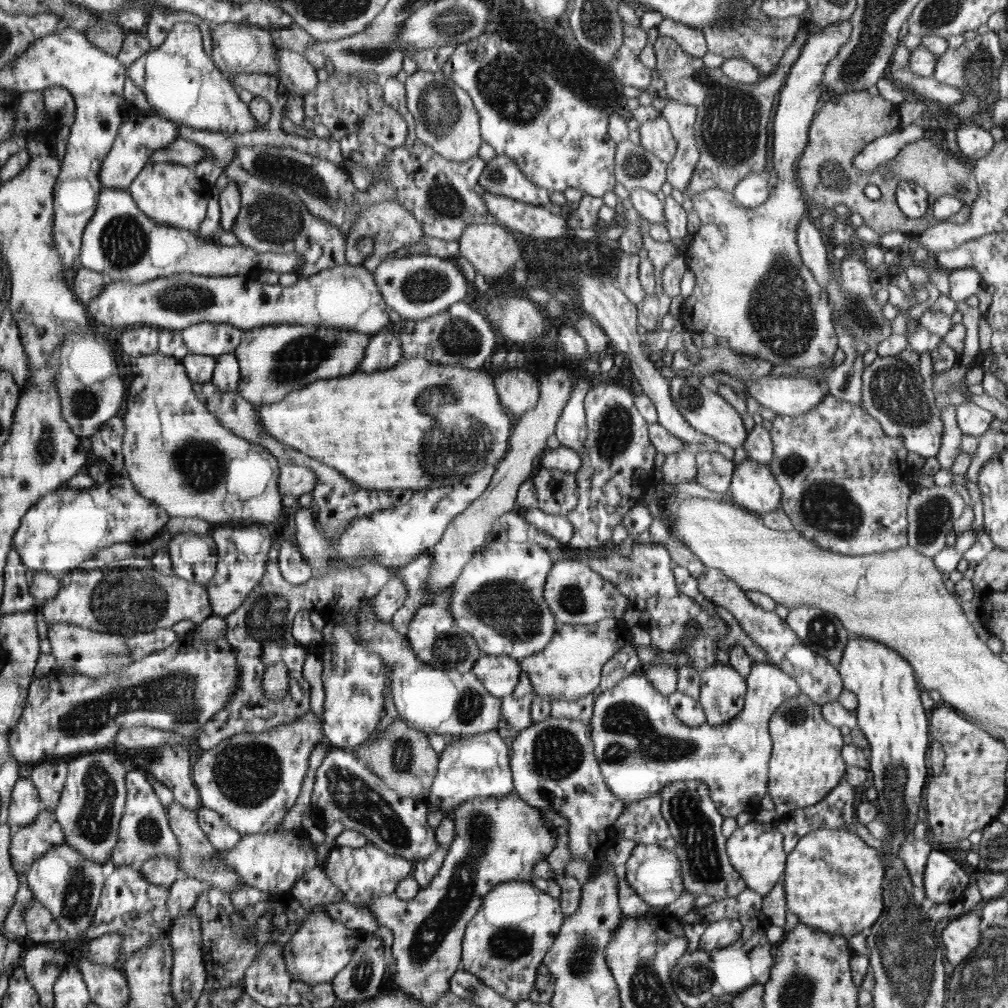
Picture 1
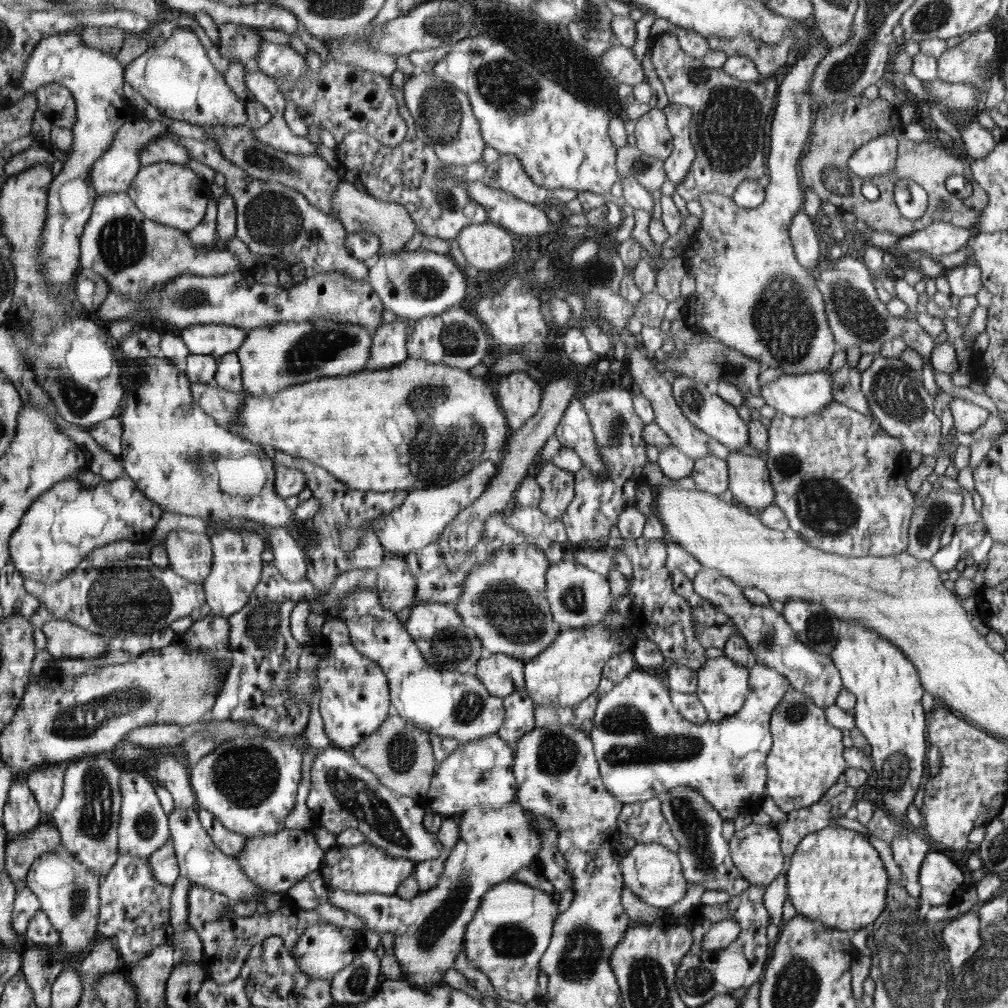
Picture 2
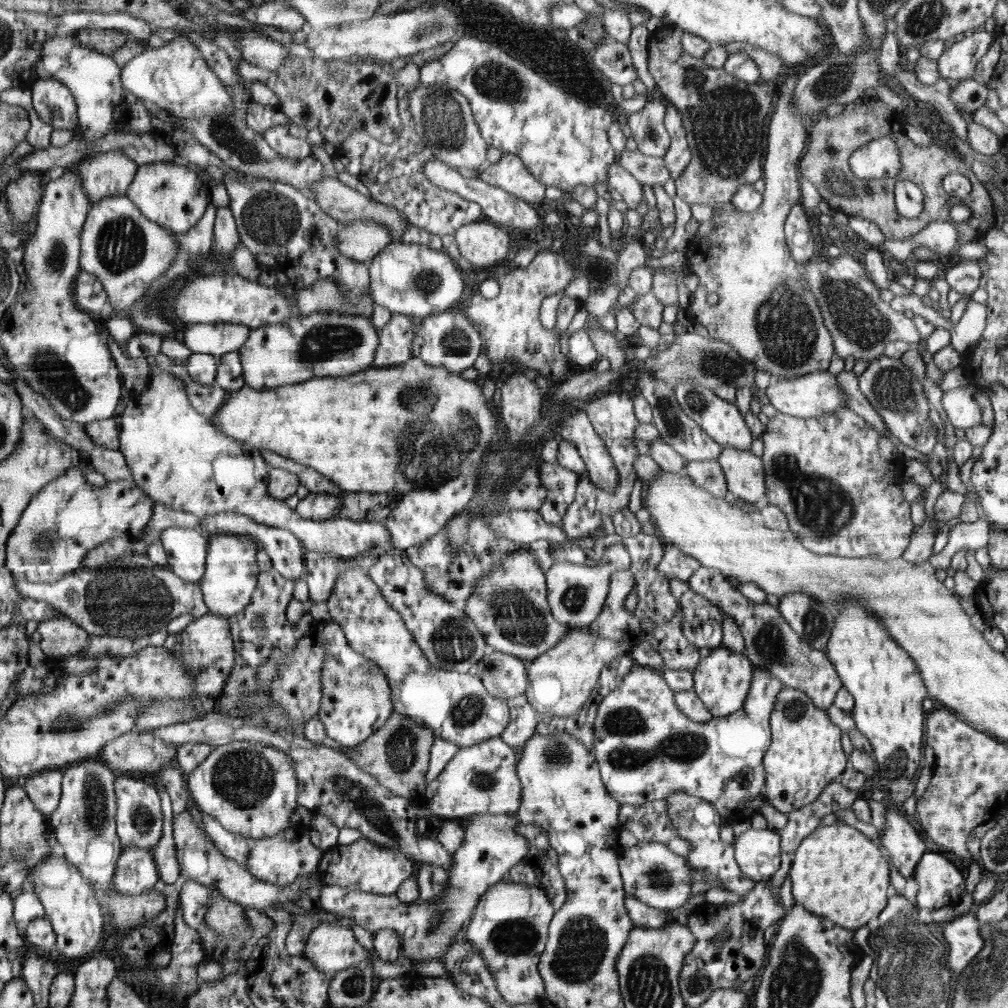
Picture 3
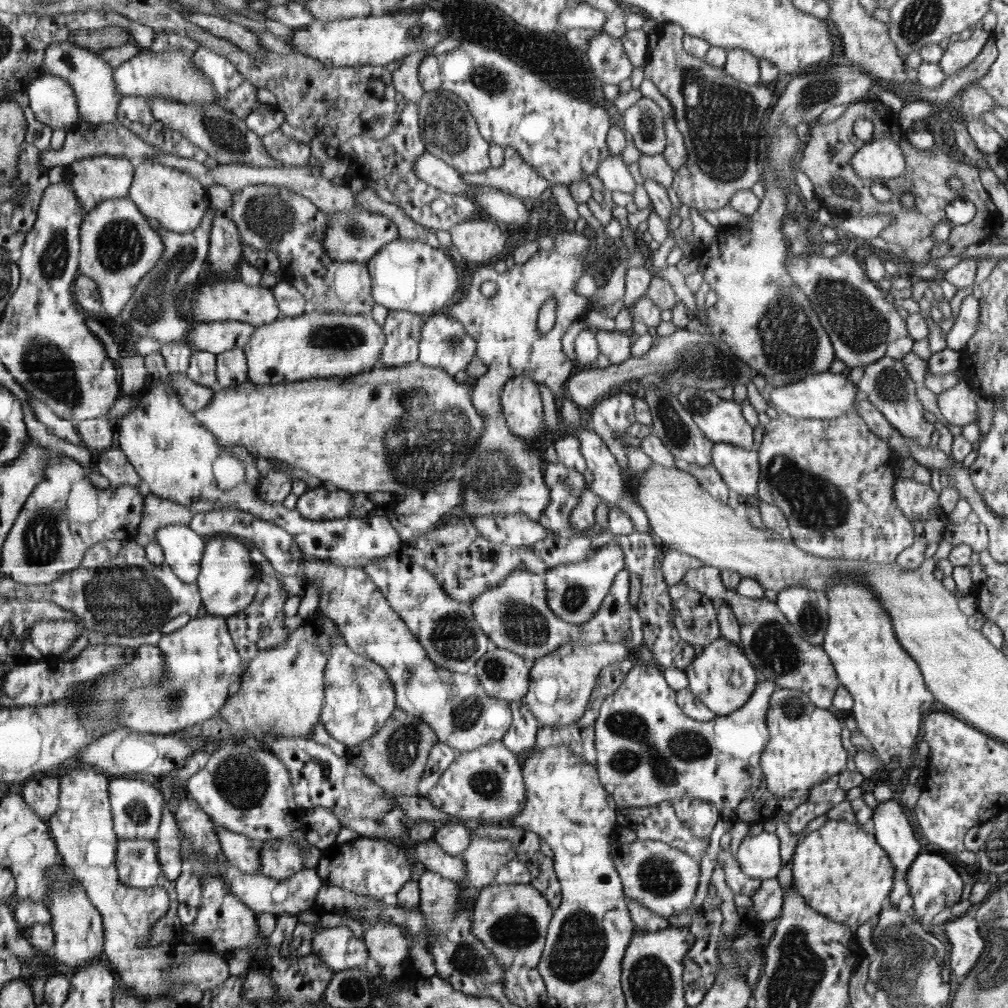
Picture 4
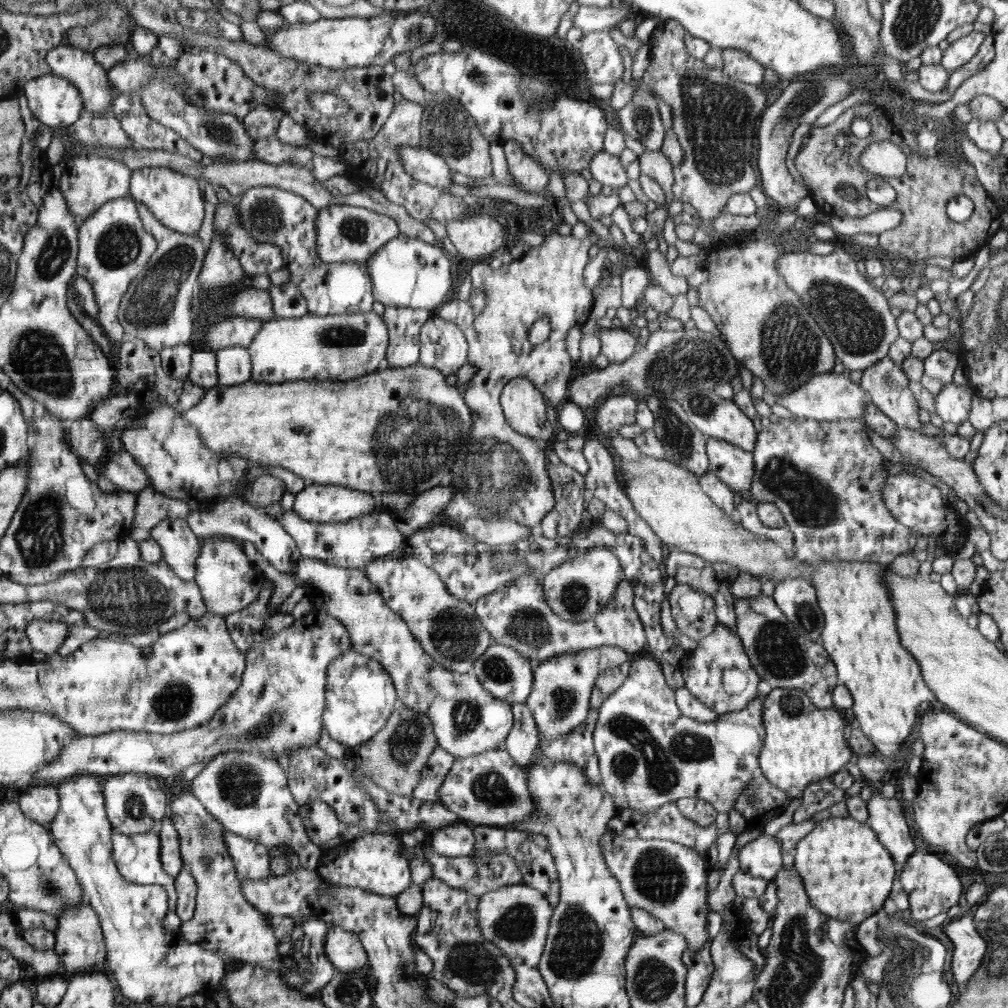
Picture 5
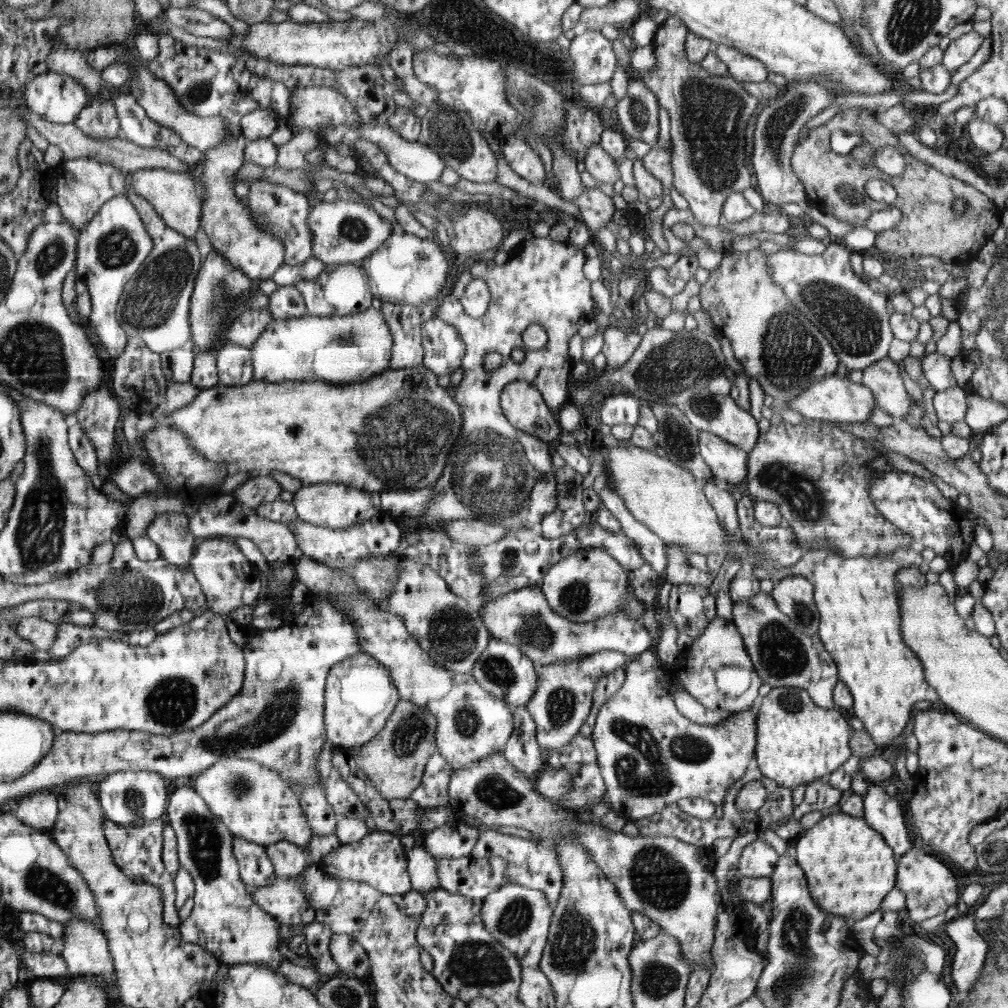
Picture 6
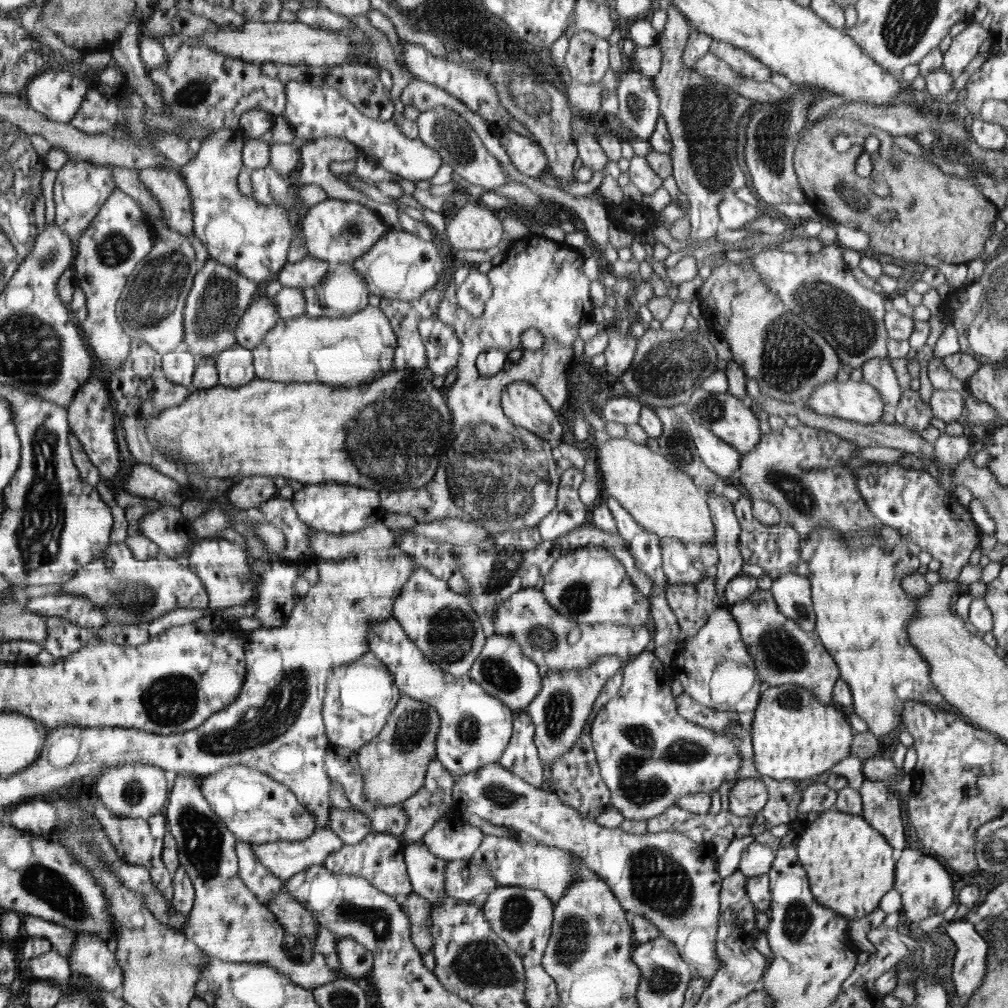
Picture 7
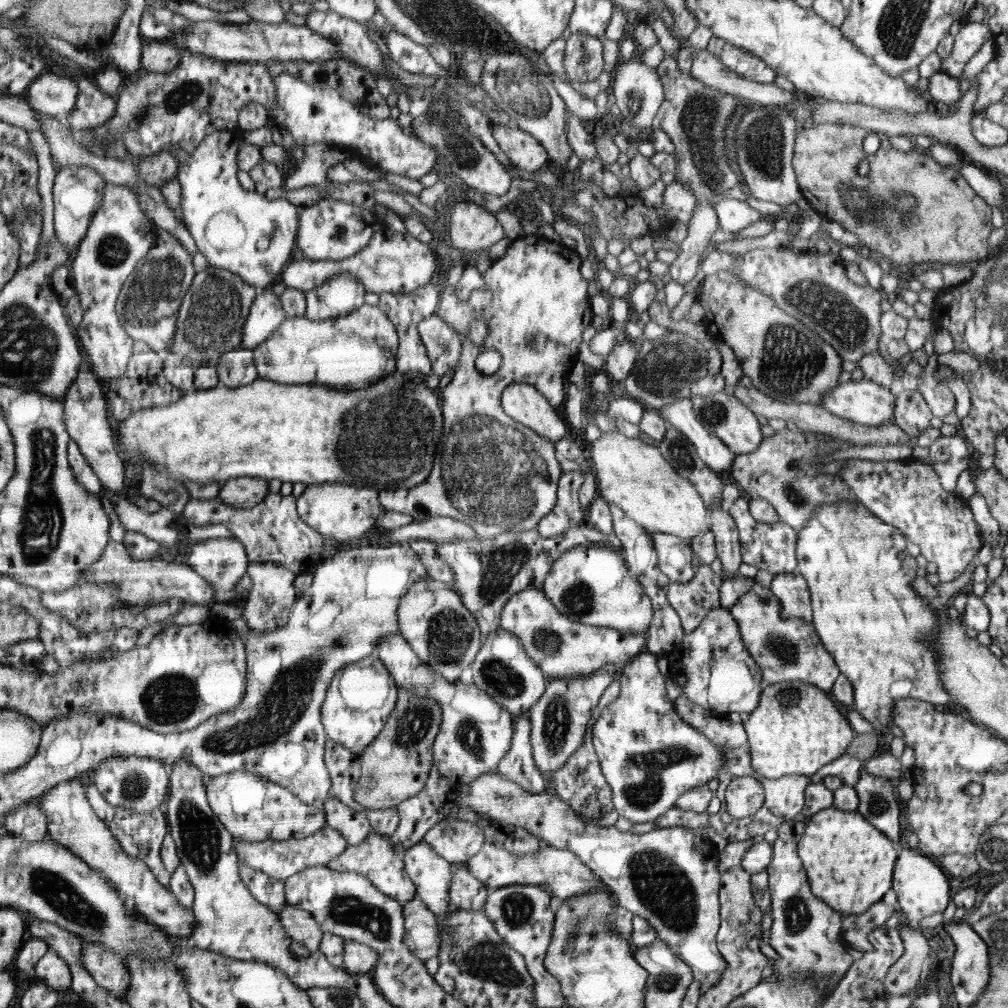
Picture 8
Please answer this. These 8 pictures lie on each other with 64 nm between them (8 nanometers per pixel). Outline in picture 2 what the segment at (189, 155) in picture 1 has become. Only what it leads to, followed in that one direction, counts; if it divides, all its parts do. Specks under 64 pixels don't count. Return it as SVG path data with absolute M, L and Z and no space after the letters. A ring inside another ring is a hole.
M168 138L150 141L147 147L140 149L139 159L142 165L151 165L157 162L188 164L188 162L192 160L187 148L184 148L179 142L175 142L175 140L170 140Z

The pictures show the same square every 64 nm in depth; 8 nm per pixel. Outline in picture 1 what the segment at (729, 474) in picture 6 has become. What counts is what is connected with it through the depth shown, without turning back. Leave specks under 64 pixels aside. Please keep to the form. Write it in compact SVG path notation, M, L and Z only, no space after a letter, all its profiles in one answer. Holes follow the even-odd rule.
M742 460L734 468L729 490L733 501L748 512L762 516L782 510L782 491L766 464Z

